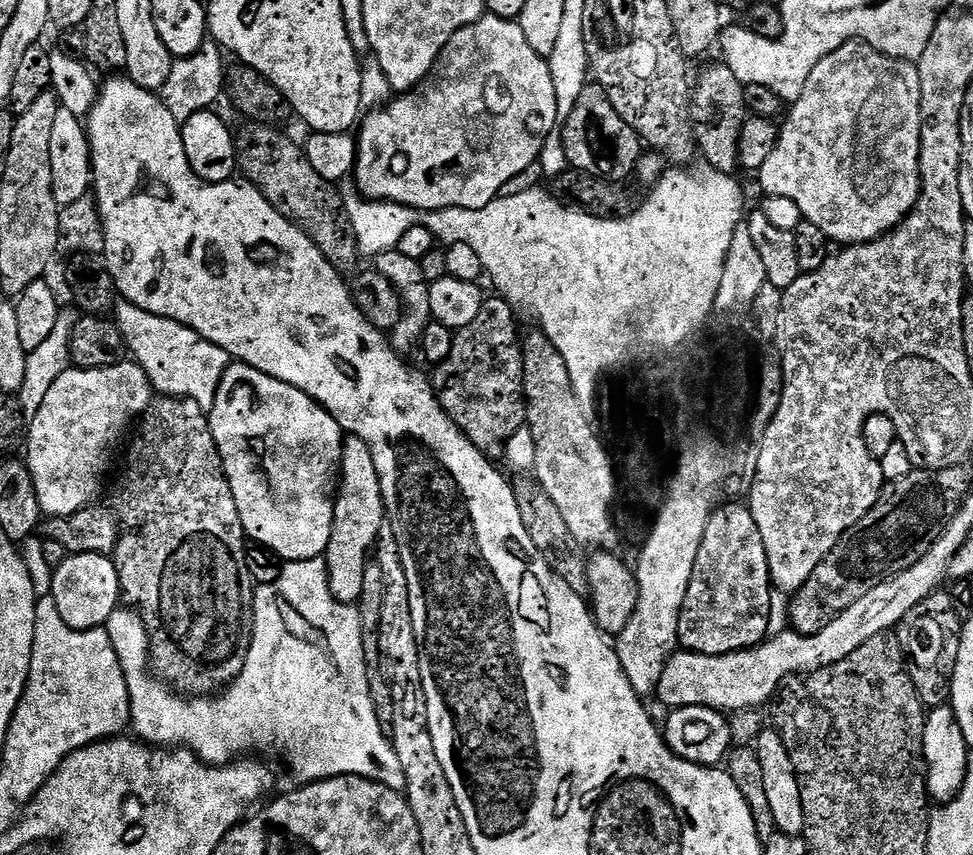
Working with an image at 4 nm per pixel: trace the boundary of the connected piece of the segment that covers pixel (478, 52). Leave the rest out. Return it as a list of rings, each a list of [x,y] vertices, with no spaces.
[[[486,14],[478,22],[458,30],[446,42],[442,54],[434,62],[428,76],[421,84],[410,89],[409,92],[397,95],[388,105],[377,107],[363,117],[358,128],[356,142],[356,167],[354,169],[355,191],[360,196],[370,200],[388,201],[414,208],[420,212],[441,211],[444,208],[485,208],[487,204],[496,199],[505,191],[504,188],[515,176],[520,176],[532,163],[534,165],[541,159],[541,152],[549,143],[548,135],[557,131],[556,115],[558,104],[555,102],[554,78],[552,77],[551,63],[545,57],[539,56],[526,42],[526,34],[522,34],[522,26],[516,20],[504,20],[501,16]]]

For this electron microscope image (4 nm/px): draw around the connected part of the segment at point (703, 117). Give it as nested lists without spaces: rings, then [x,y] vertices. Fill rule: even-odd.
[[[727,63],[712,64],[700,77],[695,77],[690,92],[690,119],[696,133],[696,146],[699,155],[704,156],[707,167],[718,170],[727,176],[740,168],[738,142],[742,138],[742,126],[750,115],[746,86],[728,68]]]

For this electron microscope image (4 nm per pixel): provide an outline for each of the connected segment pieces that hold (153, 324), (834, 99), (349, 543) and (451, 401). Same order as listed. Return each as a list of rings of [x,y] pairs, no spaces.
[[[125,300],[117,303],[114,320],[124,336],[129,353],[135,354],[135,361],[146,370],[153,389],[159,395],[180,396],[198,402],[206,410],[212,408],[221,379],[232,362],[224,350],[189,327],[150,314]]]
[[[849,40],[838,50],[826,54],[826,58],[822,58],[822,62],[818,62],[818,66],[814,66],[814,70],[810,70],[810,78],[806,78],[806,86],[802,90],[802,94],[796,100],[791,101],[790,107],[779,125],[780,138],[774,146],[774,154],[770,154],[770,158],[766,158],[766,162],[758,173],[758,179],[764,184],[769,184],[775,195],[790,198],[790,202],[798,202],[800,215],[805,220],[824,226],[827,225],[827,220],[840,220],[844,216],[845,241],[843,243],[845,245],[868,244],[871,240],[886,236],[892,229],[897,228],[906,216],[909,216],[912,207],[916,205],[920,197],[921,102],[920,69],[915,63],[884,56],[870,45],[863,44],[861,40]]]
[[[348,436],[344,441],[344,453],[340,459],[334,526],[326,553],[328,581],[336,600],[344,604],[355,605],[357,603],[362,594],[366,568],[377,547],[379,531],[385,520],[382,486],[378,482],[378,470],[374,470],[374,458],[370,454],[370,446],[366,446],[362,438]]]
[[[503,298],[485,299],[482,310],[478,310],[478,318],[474,318],[474,322],[470,322],[470,326],[459,329],[452,337],[452,345],[450,346],[450,354],[435,369],[436,376],[431,377],[432,387],[436,390],[436,397],[440,400],[440,404],[446,410],[446,414],[453,420],[457,426],[466,434],[468,441],[484,453],[489,458],[498,458],[505,455],[505,445],[510,442],[510,438],[518,433],[518,430],[525,427],[528,418],[528,405],[524,399],[524,350],[522,347],[522,332],[516,329],[516,316],[513,305],[509,304]]]

